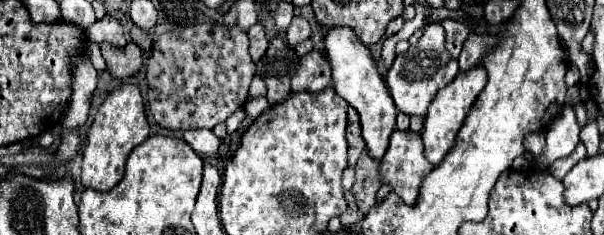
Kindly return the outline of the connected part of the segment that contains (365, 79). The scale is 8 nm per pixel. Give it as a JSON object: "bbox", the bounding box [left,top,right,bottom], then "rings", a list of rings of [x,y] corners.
{"bbox":[323,26,397,160],"rings":[[[347,26],[329,28],[327,34],[323,36],[323,44],[325,44],[325,54],[329,58],[329,64],[333,68],[333,88],[341,98],[345,98],[347,104],[351,104],[357,110],[357,114],[361,118],[367,152],[375,160],[379,160],[383,156],[383,150],[387,150],[389,136],[395,130],[393,118],[397,116],[397,108],[385,86],[385,80],[379,76],[369,48],[363,46],[355,38],[355,32],[351,28],[347,28]]]}

